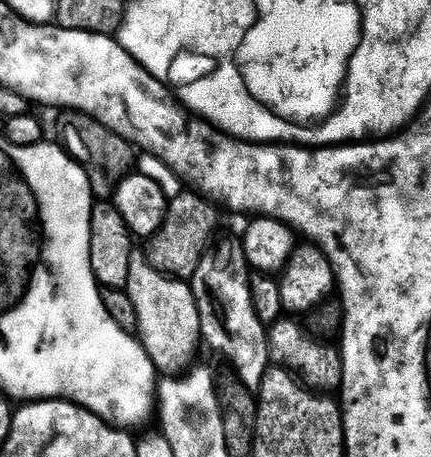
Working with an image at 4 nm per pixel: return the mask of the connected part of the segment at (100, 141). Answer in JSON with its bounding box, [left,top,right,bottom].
[59,110,136,201]

